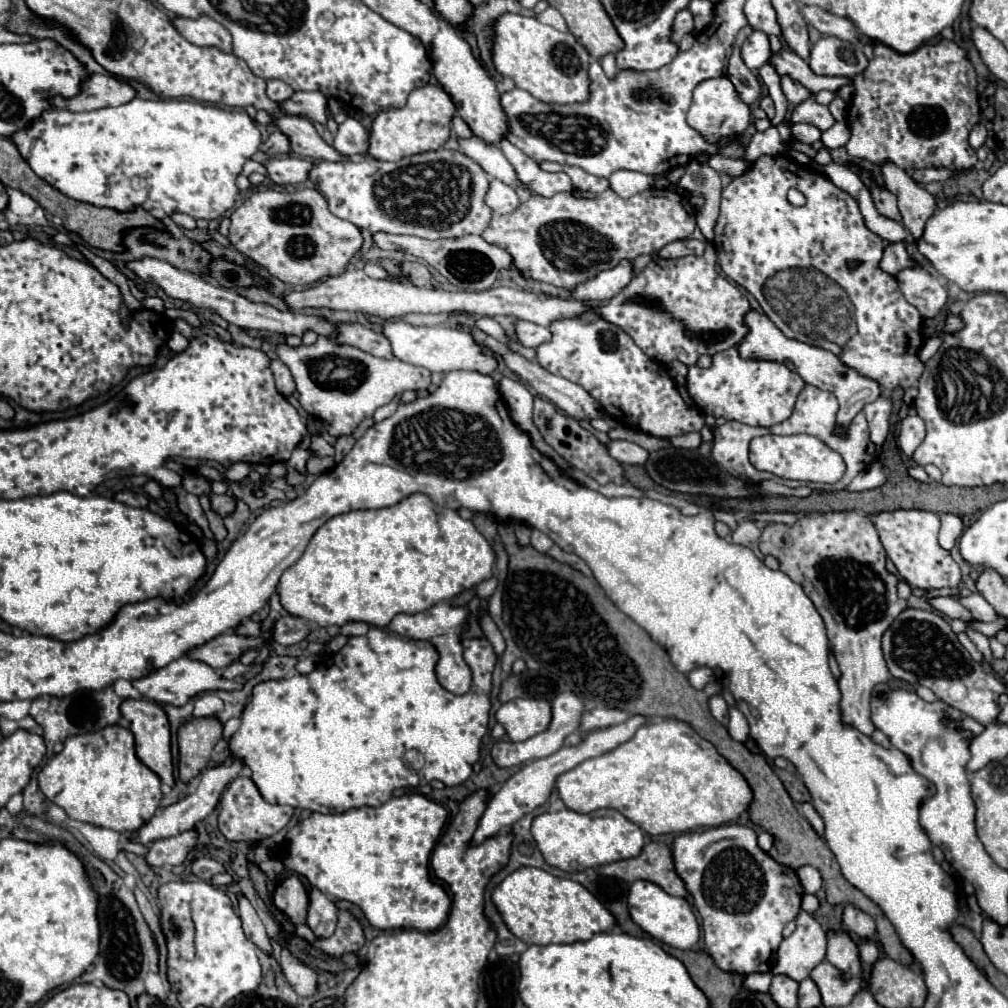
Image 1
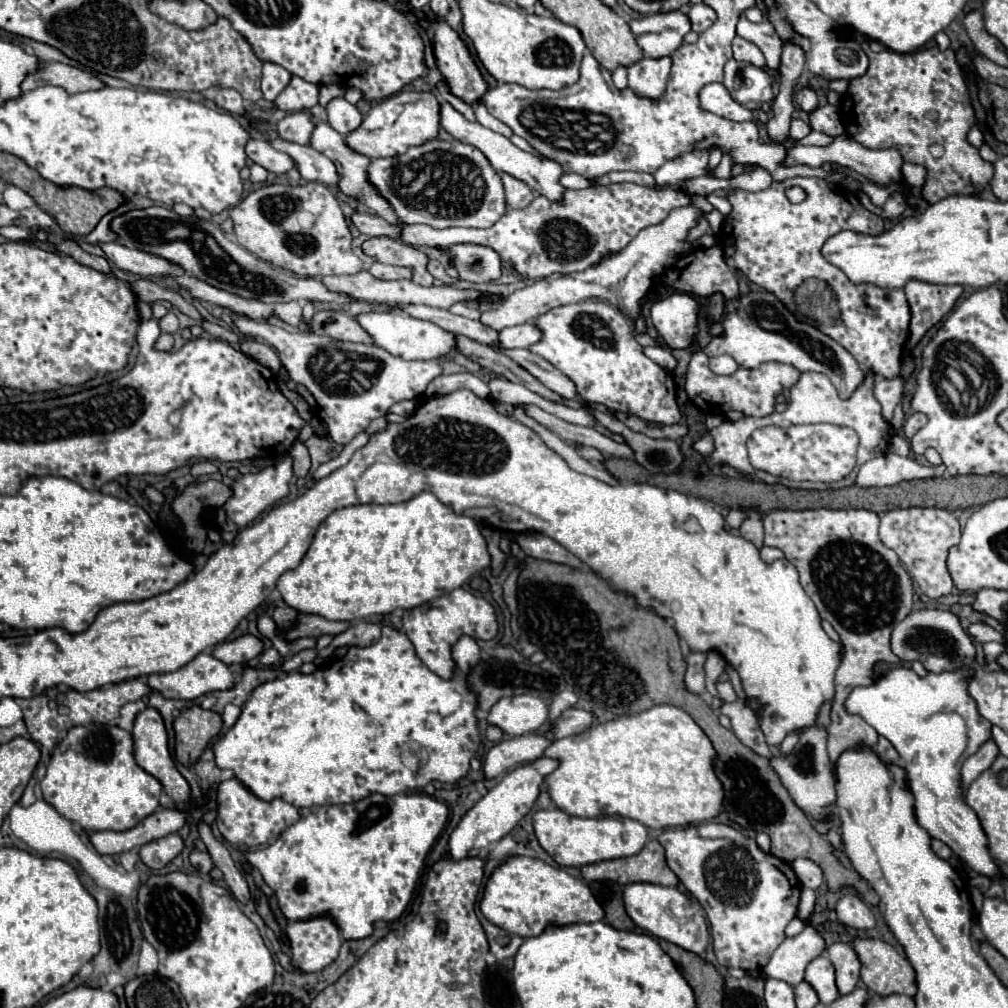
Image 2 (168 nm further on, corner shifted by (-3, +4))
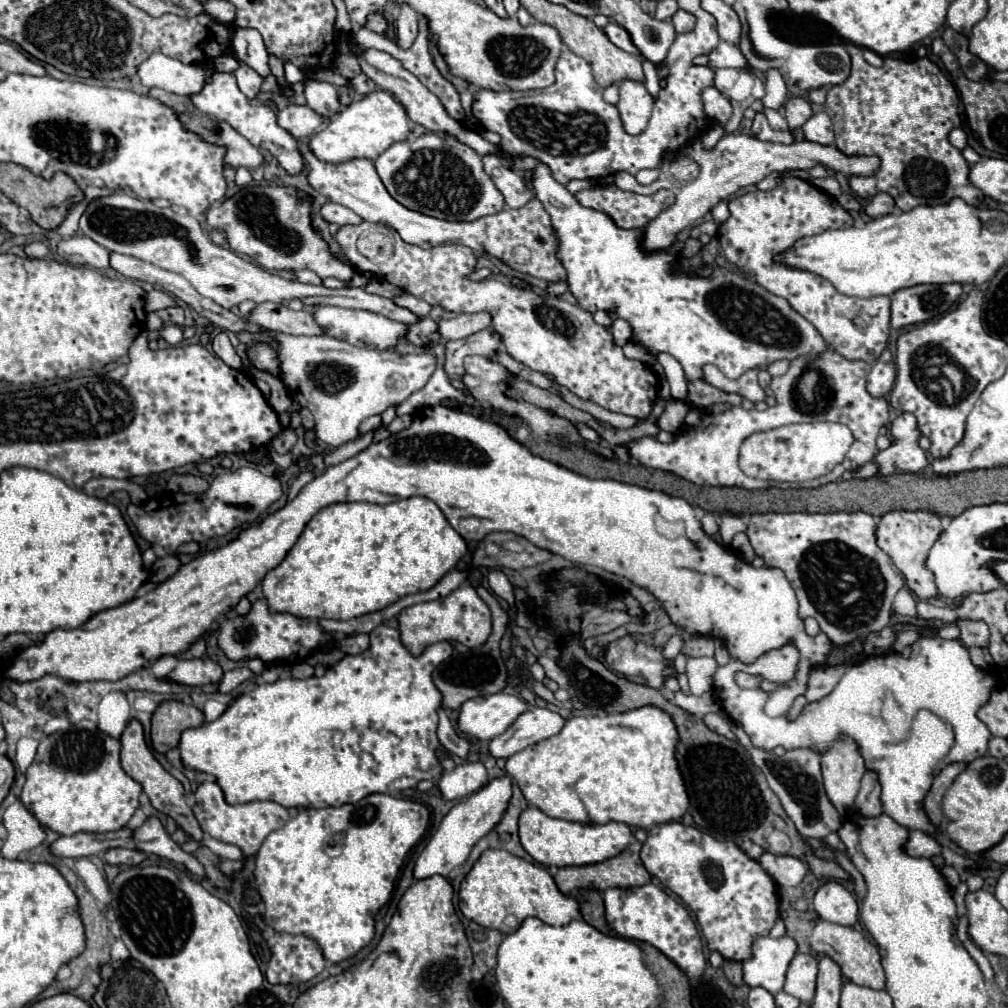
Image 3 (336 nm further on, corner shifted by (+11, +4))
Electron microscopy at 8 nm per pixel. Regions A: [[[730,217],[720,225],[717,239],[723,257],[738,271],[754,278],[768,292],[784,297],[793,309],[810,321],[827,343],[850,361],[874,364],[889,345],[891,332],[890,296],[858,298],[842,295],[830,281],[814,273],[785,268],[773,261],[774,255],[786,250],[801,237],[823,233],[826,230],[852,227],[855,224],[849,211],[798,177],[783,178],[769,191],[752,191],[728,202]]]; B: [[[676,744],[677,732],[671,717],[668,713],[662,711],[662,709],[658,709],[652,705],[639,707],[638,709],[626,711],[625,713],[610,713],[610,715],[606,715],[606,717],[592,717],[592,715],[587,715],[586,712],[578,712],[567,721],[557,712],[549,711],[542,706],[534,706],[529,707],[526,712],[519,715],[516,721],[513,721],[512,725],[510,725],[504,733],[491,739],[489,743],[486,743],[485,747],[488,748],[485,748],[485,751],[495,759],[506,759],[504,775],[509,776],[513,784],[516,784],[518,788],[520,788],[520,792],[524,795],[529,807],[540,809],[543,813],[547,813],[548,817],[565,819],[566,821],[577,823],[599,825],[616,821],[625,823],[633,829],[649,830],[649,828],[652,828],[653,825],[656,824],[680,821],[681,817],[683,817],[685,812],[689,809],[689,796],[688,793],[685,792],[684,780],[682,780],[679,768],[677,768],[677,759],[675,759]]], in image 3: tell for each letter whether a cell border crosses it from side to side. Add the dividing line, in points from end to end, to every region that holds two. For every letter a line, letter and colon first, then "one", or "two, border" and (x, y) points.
A: one
B: two, border (565, 721), (555, 734), (514, 752), (506, 760)

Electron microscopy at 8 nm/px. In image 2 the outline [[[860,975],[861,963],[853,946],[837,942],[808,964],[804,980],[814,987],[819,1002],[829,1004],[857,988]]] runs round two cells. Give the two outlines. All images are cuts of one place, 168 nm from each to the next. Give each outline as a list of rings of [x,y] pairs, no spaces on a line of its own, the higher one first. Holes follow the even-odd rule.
[[[842,942],[833,943],[827,946],[824,954],[835,967],[836,986],[840,996],[851,993],[861,979],[861,963],[853,946]]]
[[[826,954],[816,957],[808,964],[804,980],[814,987],[821,1003],[829,1004],[841,997],[836,986],[835,967]]]

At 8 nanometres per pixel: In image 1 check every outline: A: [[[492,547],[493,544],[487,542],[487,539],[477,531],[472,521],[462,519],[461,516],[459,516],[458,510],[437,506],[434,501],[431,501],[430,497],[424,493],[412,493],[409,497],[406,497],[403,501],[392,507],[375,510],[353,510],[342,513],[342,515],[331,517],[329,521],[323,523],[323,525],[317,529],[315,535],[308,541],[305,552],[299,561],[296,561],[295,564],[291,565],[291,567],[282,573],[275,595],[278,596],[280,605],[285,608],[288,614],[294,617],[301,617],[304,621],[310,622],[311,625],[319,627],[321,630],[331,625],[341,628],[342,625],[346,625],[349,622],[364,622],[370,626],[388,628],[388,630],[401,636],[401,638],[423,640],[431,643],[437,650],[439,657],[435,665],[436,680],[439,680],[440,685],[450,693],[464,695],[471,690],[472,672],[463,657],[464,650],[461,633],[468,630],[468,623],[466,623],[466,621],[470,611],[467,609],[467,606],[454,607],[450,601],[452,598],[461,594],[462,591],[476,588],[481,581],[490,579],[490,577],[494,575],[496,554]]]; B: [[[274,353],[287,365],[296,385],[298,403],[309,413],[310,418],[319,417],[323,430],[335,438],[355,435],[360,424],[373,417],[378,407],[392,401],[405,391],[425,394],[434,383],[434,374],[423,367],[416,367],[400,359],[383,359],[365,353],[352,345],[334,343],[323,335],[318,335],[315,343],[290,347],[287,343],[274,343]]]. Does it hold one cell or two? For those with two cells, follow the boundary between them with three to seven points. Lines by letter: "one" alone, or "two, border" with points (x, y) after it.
A: two, border (449, 602), (437, 602), (425, 610), (413, 614), (401, 612), (388, 623), (388, 627)
B: one

